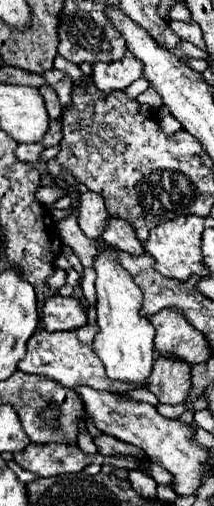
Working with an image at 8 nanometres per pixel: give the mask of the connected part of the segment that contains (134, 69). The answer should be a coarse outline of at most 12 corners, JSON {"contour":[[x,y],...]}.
{"contour":[[133,53],[93,65],[93,81],[105,93],[127,89],[143,63]]}

